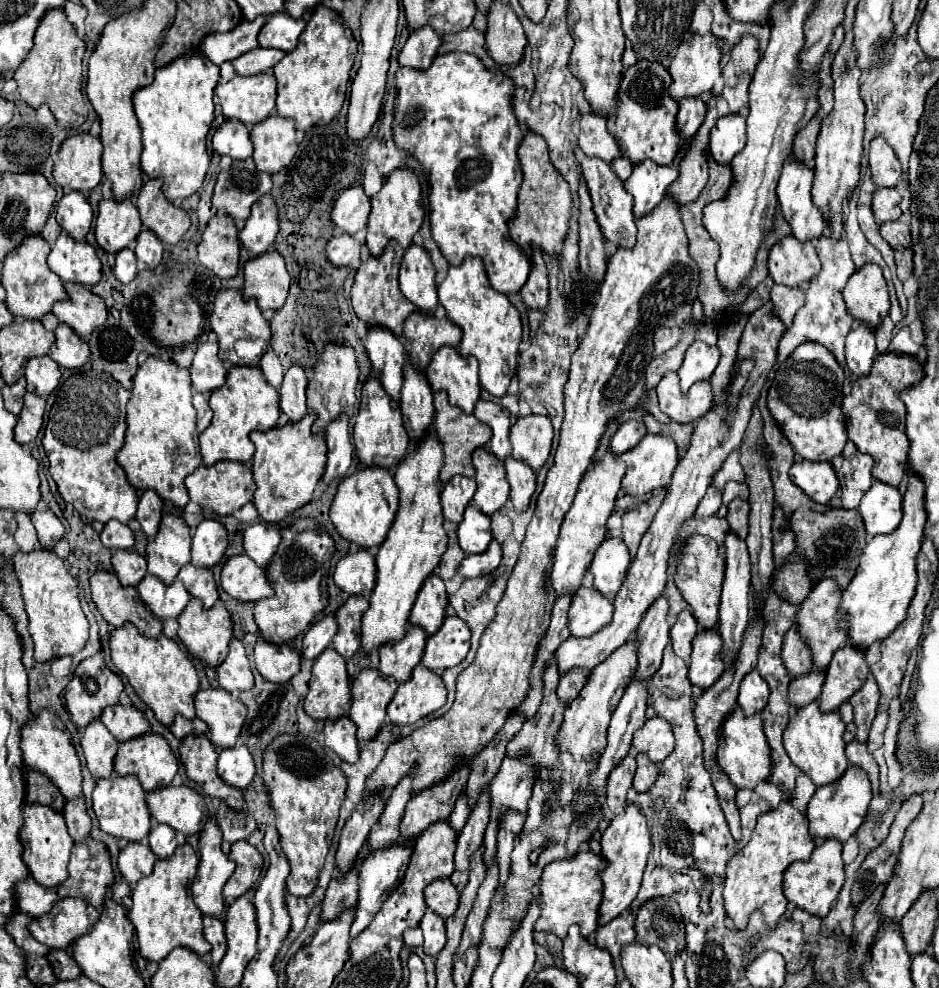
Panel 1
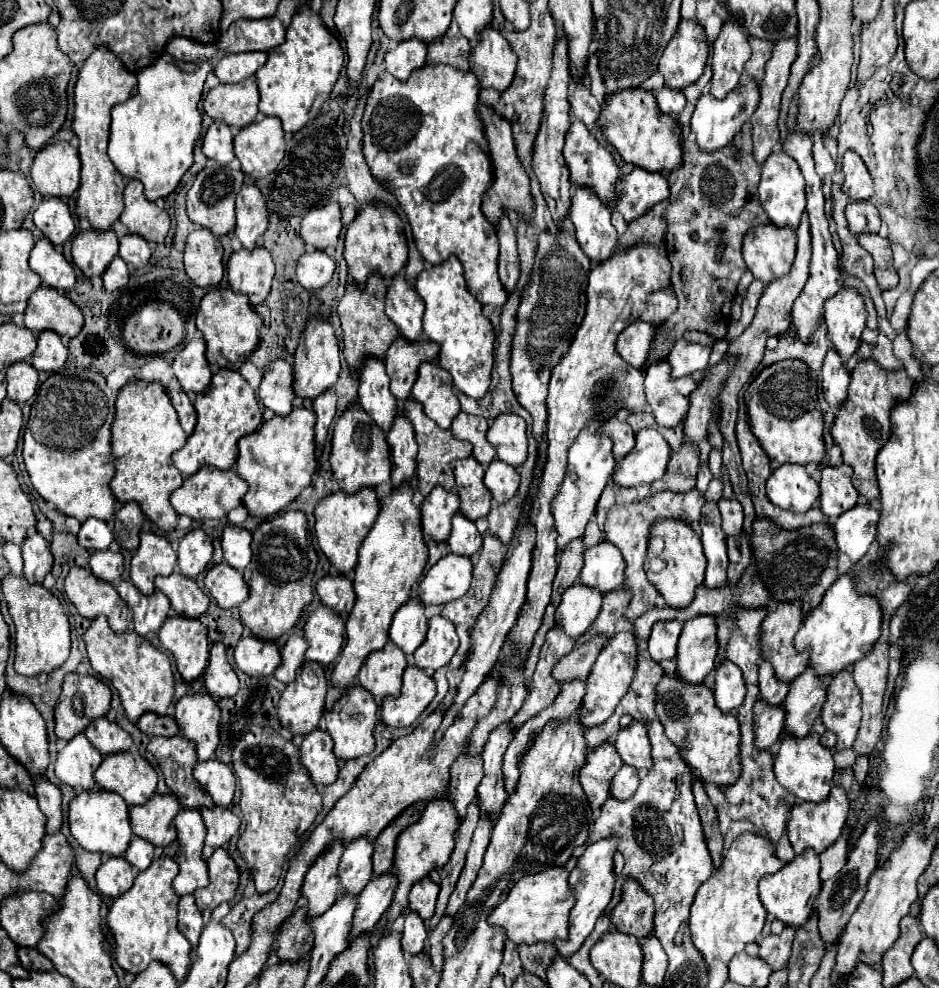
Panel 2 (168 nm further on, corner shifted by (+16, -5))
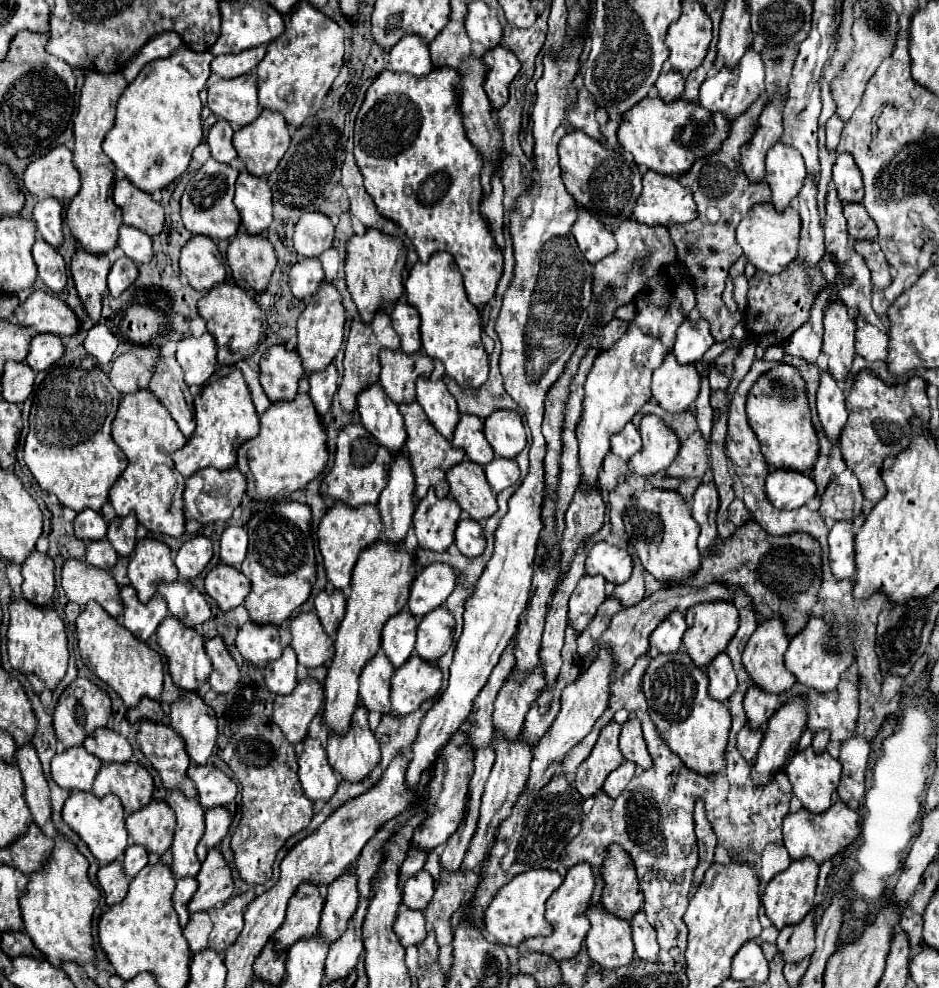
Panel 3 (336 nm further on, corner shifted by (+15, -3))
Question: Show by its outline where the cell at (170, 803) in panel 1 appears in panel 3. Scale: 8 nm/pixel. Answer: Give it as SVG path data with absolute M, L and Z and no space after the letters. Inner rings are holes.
M153 799L141 811L135 811L125 821L129 837L145 845L149 853L163 855L173 841L175 831L175 815L173 809L165 801Z

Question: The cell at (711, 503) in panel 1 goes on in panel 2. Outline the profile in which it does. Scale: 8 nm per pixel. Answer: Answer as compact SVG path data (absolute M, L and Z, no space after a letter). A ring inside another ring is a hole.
M702 465L700 471L698 471L698 483L696 483L696 489L700 489L702 493L706 493L706 487L708 487L708 483L710 483L712 479L714 479L714 475L712 475L710 467L708 467L708 465Z

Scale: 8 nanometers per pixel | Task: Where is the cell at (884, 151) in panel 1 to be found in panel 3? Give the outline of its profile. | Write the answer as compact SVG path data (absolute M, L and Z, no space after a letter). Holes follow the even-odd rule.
M841 153L837 157L837 163L833 167L833 183L843 203L859 203L865 195L861 171L857 171L857 165L849 153Z

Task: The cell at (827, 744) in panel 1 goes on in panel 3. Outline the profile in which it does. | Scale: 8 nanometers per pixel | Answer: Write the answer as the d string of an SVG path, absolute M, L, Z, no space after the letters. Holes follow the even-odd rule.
M807 747L805 751L795 751L795 755L789 759L785 765L785 773L793 785L793 795L797 795L803 803L803 807L811 813L823 813L831 805L833 791L839 785L841 777L841 763L833 759L827 751L825 753L815 753L813 747Z

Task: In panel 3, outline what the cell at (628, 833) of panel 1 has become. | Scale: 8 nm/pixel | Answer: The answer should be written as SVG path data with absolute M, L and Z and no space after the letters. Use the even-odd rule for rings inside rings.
M577 863L573 865L565 879L563 885L547 899L547 921L553 925L553 935L551 937L535 937L535 939L527 939L519 945L519 953L523 953L525 949L531 951L543 951L549 953L551 957L555 957L557 961L563 959L571 959L579 953L583 939L589 931L589 919L587 919L587 909L591 907L591 895L595 891L595 875L593 869L589 867L589 863Z

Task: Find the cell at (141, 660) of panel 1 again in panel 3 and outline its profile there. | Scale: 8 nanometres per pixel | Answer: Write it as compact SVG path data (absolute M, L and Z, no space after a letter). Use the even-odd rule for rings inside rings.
M91 601L77 619L77 639L79 639L79 651L87 661L89 669L105 681L109 687L115 689L115 693L123 699L127 707L137 707L137 703L143 697L159 699L163 691L163 659L157 651L147 647L147 643L139 641L131 631L125 631L125 627L111 615L107 615L99 603Z

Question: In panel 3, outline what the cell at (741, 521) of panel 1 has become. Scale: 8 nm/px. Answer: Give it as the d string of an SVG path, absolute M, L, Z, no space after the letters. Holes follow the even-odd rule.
M735 499L731 505L729 505L729 521L737 527L741 527L745 521L749 521L749 511L745 507L745 503L741 499Z

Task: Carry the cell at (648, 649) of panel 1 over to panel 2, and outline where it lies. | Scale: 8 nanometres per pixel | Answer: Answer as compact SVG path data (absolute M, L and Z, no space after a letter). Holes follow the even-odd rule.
M632 631L618 633L606 643L606 647L600 651L600 655L586 679L586 693L584 693L580 709L578 709L578 721L582 727L596 727L614 713L616 705L626 695L628 685L632 683L634 661L636 661L636 637L632 637Z

